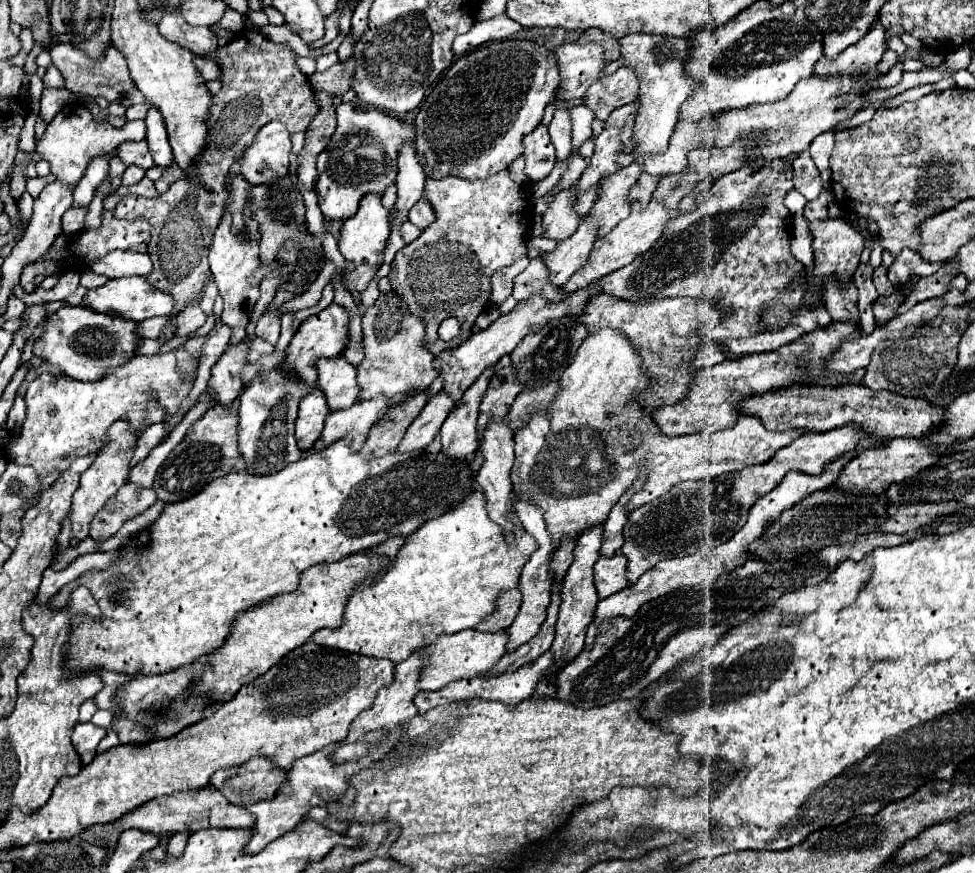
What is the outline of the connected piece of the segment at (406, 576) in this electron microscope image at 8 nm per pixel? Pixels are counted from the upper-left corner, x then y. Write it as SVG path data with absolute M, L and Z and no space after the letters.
M473 492L469 500L445 516L425 522L405 540L379 582L353 594L341 628L317 630L309 640L343 652L389 658L399 664L413 652L433 644L441 634L475 628L493 612L497 592L517 584L523 564L537 548L519 518L515 522L517 544L511 548L505 544L501 528L489 520L483 492Z

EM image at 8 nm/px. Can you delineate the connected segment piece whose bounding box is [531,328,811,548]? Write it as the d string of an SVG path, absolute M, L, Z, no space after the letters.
M601 328L589 334L583 344L579 346L573 362L561 376L561 392L549 406L551 410L551 430L545 442L543 452L539 454L539 464L535 466L537 484L531 490L533 502L545 510L545 522L553 538L553 546L559 546L563 536L581 534L585 528L593 524L601 524L607 520L607 514L617 504L621 494L633 484L637 478L639 464L647 464L649 478L647 484L637 492L629 502L629 512L663 496L675 484L685 480L713 480L727 472L739 472L747 466L763 464L773 458L773 454L791 444L805 432L811 430L783 430L783 432L769 432L761 424L761 420L753 416L739 416L737 424L729 430L719 432L695 432L687 436L667 436L659 430L653 418L637 404L635 396L645 392L649 376L641 368L641 356L633 350L633 344L623 332L615 328Z

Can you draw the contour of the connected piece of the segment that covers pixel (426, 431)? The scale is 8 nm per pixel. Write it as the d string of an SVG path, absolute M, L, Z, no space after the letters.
M443 390L431 396L425 408L421 410L421 414L417 416L417 420L413 420L413 424L409 426L409 432L405 434L397 450L407 452L407 450L417 450L417 448L427 448L433 442L435 434L439 432L447 414L451 412L453 404L455 404L453 398Z

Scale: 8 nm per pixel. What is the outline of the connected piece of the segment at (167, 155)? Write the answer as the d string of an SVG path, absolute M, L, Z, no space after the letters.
M149 108L145 124L147 124L147 144L149 144L149 150L153 154L155 164L169 166L173 160L173 154L171 154L165 122L161 120L161 112L157 112L155 108Z

